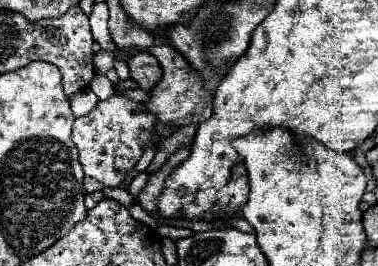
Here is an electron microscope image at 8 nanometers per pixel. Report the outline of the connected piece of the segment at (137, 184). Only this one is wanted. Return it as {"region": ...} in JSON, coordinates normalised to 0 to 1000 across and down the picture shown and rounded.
{"region":[[[365,650],[365,658],[349,673],[349,688],[344,688],[344,703],[339,703],[339,726],[344,726],[349,741],[365,741],[365,726],[381,711],[386,680],[392,680],[392,650]]]}

